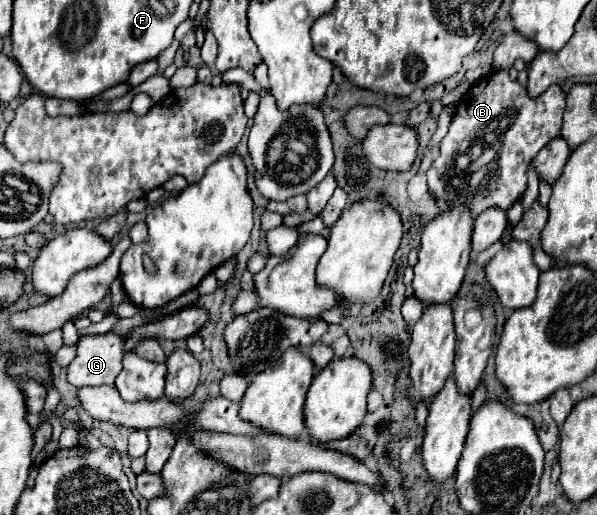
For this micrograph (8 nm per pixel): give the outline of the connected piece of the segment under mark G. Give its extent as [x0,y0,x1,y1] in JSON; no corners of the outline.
[68,332,126,386]

